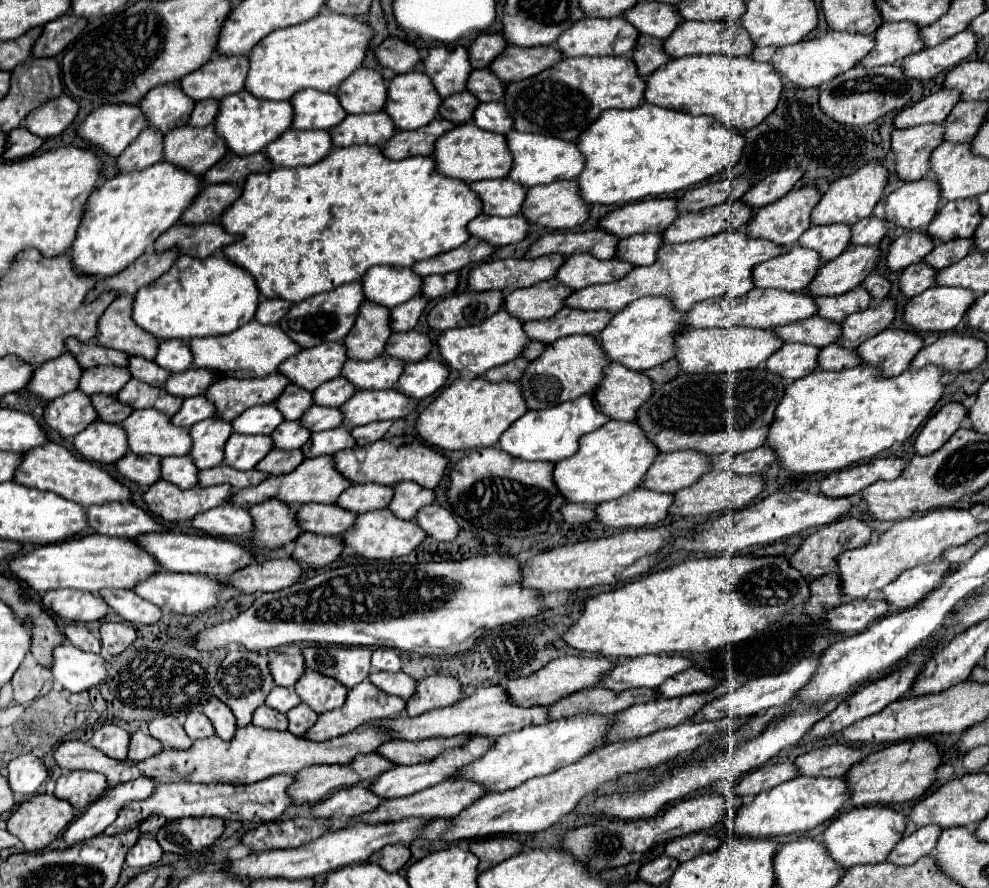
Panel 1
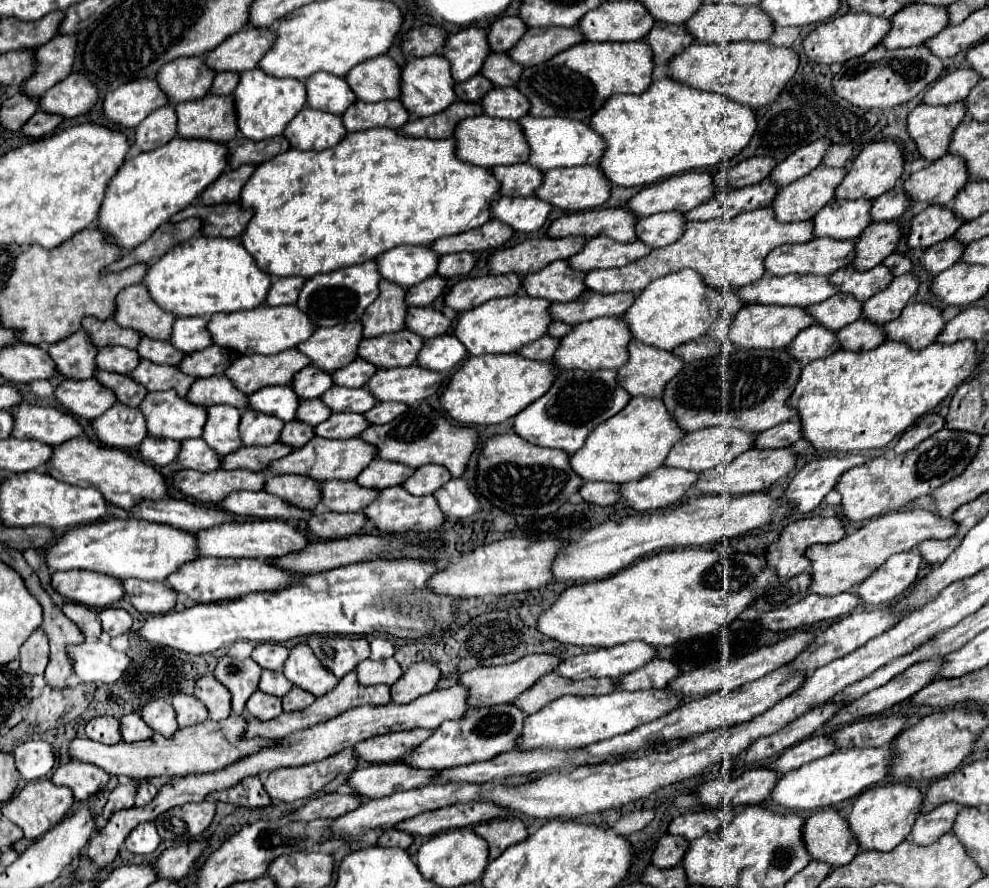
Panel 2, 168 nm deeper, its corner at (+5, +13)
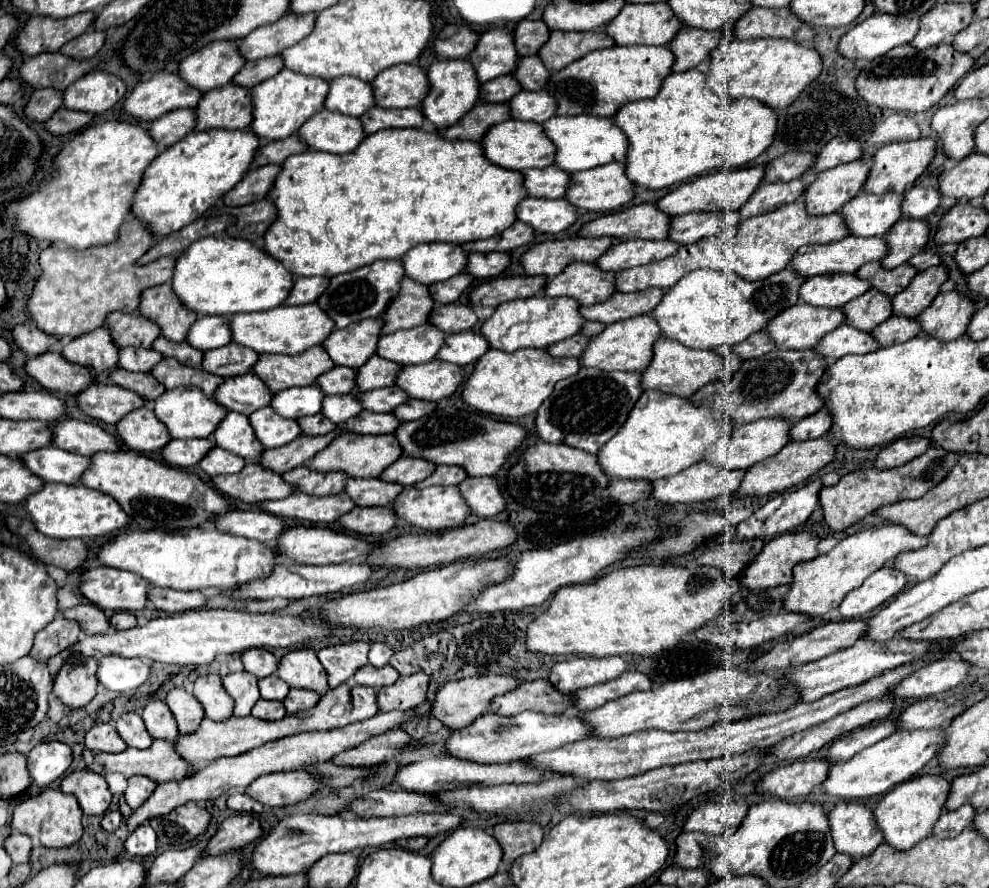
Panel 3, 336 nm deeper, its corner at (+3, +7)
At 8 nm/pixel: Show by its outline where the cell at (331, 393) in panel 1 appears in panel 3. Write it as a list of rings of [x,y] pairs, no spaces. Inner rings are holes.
[[[372,355],[362,367],[358,367],[356,373],[356,389],[370,391],[380,387],[390,387],[396,379],[396,367],[392,361],[384,361],[382,357]]]

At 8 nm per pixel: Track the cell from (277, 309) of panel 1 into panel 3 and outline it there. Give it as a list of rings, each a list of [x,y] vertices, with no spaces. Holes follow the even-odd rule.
[[[300,277],[296,279],[286,305],[304,305],[304,303],[314,303],[316,297],[328,287],[328,277]]]

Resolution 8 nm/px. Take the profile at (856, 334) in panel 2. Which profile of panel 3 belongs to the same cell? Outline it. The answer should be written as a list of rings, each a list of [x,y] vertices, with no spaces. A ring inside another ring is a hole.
[[[888,317],[886,321],[882,321],[878,327],[874,327],[870,331],[870,335],[876,339],[876,343],[880,347],[890,347],[894,343],[904,343],[912,337],[916,337],[920,333],[920,329],[916,329],[914,319],[906,319],[906,317]]]

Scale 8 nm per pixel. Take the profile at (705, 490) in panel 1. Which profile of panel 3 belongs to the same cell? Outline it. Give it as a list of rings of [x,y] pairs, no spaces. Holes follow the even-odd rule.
[[[828,437],[788,443],[774,457],[768,457],[766,461],[760,461],[744,471],[744,479],[738,487],[738,497],[764,497],[764,495],[780,493],[780,491],[800,485],[834,459],[834,449],[836,449],[836,445]]]

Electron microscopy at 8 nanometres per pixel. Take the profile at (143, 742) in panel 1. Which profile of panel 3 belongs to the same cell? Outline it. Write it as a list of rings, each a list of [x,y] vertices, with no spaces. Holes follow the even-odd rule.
[[[126,713],[116,721],[118,735],[126,741],[128,747],[148,749],[152,745],[152,737],[144,727],[144,721],[138,713]]]

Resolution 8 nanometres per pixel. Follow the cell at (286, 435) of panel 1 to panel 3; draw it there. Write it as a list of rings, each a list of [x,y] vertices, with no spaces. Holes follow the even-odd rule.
[[[326,395],[322,401],[322,415],[326,419],[330,419],[332,423],[340,425],[344,421],[348,421],[348,417],[356,417],[356,413],[360,413],[360,403],[356,399],[348,395]]]

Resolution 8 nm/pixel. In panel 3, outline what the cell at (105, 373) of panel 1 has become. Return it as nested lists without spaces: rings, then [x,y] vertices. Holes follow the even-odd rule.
[[[124,347],[124,349],[120,349],[118,367],[126,369],[126,371],[136,371],[136,373],[148,373],[160,359],[162,359],[160,353],[156,353],[154,349]]]

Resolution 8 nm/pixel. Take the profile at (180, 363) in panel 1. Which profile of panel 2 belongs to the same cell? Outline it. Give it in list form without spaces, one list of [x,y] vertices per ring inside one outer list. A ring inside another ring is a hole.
[[[176,319],[170,343],[186,353],[206,349],[206,345],[212,343],[212,335],[206,325],[208,319]]]

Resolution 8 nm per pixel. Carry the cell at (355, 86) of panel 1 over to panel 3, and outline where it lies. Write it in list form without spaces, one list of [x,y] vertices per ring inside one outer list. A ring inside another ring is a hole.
[[[400,63],[384,69],[378,73],[372,81],[372,91],[374,91],[374,101],[378,107],[420,107],[422,97],[428,93],[428,79],[426,73],[414,65],[414,63]]]

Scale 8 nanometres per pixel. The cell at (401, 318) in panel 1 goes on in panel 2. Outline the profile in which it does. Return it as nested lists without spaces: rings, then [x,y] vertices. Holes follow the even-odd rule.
[[[432,275],[430,279],[414,285],[408,289],[408,295],[406,295],[406,303],[408,305],[416,305],[416,307],[426,307],[426,305],[432,305],[434,299],[438,299],[442,293],[444,293],[444,287],[446,287],[446,279],[440,277],[440,275]]]

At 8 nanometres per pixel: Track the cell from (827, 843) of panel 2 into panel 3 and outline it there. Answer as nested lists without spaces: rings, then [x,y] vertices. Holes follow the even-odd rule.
[[[842,801],[828,813],[830,833],[838,853],[846,853],[852,859],[870,855],[880,843],[880,831],[872,821],[872,811],[854,801]]]

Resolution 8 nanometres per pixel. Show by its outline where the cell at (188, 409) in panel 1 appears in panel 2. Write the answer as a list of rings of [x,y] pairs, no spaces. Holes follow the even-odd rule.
[[[208,377],[208,379],[198,379],[190,393],[188,393],[188,399],[196,405],[202,405],[202,407],[210,407],[210,405],[220,405],[220,403],[226,403],[226,405],[232,405],[232,407],[238,407],[238,409],[244,409],[248,405],[248,395],[238,391],[234,387],[234,383],[228,379],[228,377]]]

